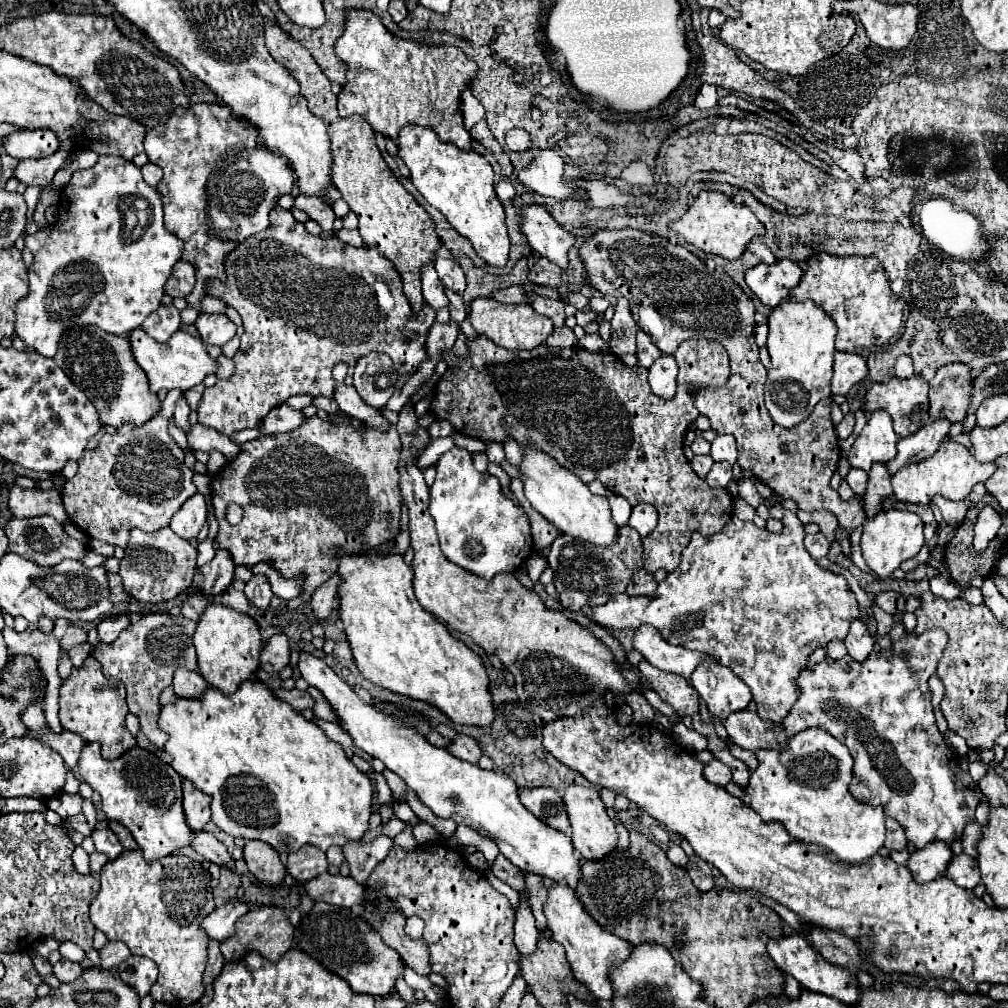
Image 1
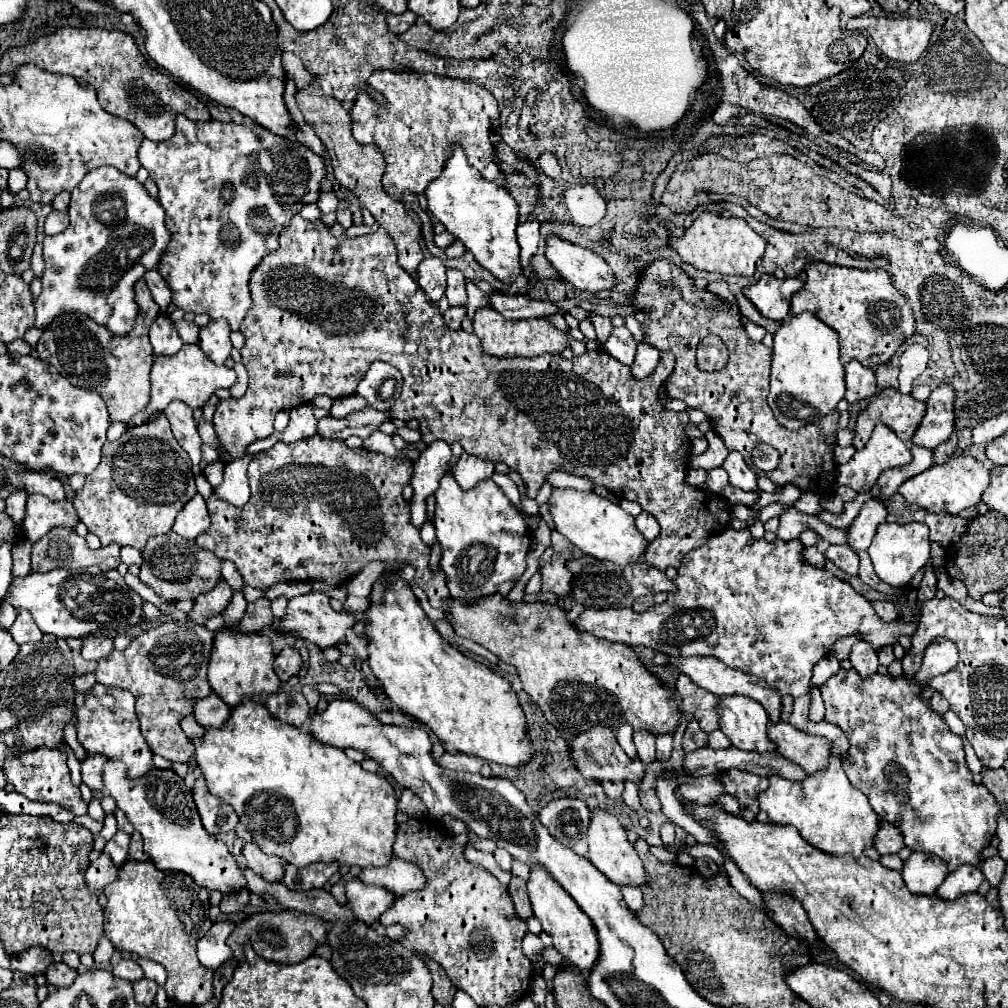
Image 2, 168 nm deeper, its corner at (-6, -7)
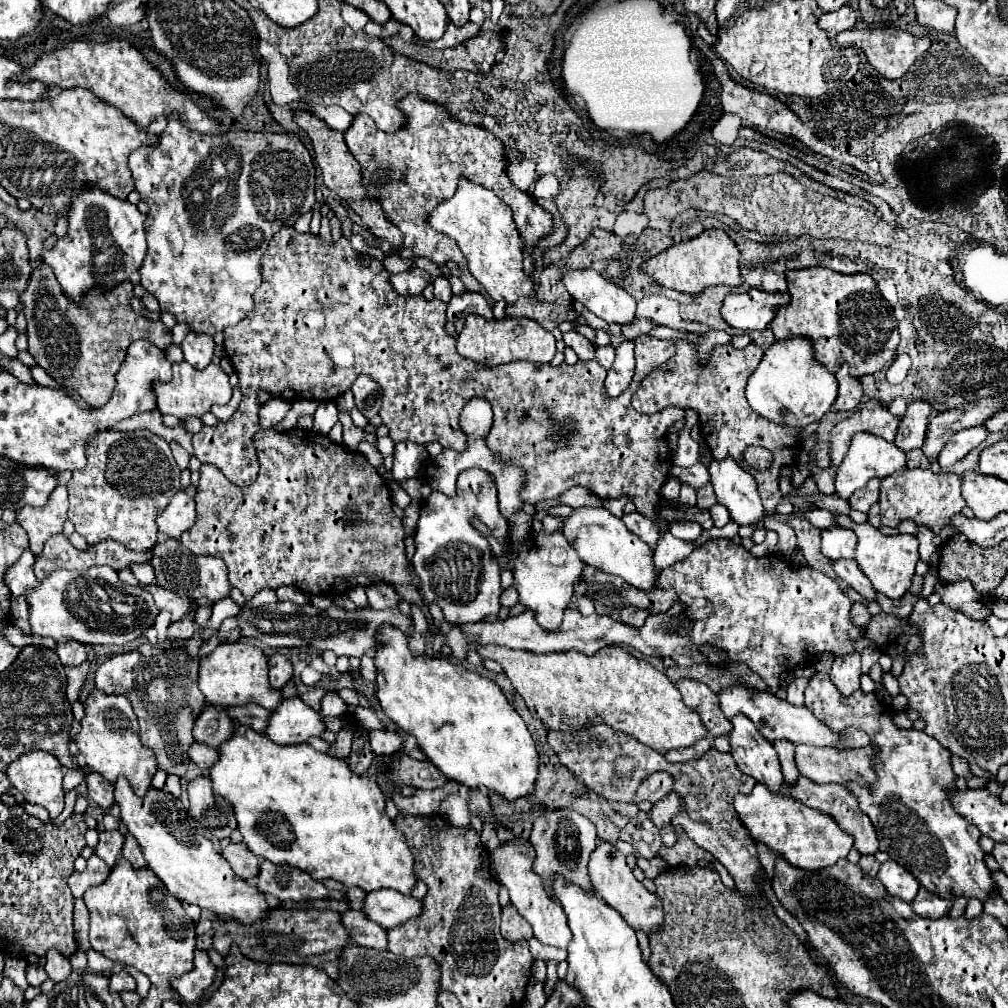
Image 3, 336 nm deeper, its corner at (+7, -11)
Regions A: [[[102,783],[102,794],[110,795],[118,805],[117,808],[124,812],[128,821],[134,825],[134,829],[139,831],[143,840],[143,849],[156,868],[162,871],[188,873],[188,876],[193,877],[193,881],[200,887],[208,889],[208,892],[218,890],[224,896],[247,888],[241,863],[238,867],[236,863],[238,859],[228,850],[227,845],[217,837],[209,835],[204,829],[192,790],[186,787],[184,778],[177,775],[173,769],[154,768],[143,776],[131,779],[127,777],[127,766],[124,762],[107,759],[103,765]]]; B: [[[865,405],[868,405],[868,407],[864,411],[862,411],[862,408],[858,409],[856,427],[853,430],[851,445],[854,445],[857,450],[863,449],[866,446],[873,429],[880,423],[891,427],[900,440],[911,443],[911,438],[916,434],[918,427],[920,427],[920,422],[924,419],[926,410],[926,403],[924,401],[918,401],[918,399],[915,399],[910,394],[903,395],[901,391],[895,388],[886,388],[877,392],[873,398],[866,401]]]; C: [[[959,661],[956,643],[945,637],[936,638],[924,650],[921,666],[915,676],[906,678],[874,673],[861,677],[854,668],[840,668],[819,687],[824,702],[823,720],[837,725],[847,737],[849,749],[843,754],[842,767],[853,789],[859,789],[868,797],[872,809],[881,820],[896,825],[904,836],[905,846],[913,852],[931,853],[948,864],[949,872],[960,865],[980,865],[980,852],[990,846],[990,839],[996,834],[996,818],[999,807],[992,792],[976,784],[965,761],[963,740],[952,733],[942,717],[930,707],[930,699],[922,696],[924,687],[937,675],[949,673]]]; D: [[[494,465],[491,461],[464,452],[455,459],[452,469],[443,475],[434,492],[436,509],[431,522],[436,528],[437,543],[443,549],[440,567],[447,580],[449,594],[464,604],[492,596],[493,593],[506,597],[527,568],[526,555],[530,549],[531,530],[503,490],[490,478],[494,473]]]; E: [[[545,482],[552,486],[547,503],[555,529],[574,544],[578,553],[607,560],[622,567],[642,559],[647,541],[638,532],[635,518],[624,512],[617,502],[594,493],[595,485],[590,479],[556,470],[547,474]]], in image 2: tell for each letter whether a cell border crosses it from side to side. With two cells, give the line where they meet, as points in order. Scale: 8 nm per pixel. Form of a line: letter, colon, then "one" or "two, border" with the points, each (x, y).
A: one
B: one
C: one
D: two, border (452, 469), (452, 476), (462, 488), (469, 488), (480, 480), (489, 478)
E: two, border (552, 486), (568, 486), (592, 492)

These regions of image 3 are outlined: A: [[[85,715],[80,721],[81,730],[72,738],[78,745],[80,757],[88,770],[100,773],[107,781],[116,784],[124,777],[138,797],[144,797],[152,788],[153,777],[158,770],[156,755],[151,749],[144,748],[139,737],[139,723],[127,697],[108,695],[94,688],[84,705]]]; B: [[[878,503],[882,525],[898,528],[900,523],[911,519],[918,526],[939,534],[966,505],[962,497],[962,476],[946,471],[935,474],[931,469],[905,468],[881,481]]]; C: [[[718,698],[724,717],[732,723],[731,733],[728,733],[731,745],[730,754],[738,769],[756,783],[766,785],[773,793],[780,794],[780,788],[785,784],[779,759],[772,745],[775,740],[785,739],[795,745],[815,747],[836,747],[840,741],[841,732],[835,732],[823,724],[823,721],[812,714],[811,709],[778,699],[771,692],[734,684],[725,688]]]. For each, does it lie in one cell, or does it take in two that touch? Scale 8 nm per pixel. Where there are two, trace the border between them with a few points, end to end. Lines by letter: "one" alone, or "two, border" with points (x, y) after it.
A: one
B: one
C: two, border (729, 719), (737, 713), (744, 714), (758, 732), (771, 743)

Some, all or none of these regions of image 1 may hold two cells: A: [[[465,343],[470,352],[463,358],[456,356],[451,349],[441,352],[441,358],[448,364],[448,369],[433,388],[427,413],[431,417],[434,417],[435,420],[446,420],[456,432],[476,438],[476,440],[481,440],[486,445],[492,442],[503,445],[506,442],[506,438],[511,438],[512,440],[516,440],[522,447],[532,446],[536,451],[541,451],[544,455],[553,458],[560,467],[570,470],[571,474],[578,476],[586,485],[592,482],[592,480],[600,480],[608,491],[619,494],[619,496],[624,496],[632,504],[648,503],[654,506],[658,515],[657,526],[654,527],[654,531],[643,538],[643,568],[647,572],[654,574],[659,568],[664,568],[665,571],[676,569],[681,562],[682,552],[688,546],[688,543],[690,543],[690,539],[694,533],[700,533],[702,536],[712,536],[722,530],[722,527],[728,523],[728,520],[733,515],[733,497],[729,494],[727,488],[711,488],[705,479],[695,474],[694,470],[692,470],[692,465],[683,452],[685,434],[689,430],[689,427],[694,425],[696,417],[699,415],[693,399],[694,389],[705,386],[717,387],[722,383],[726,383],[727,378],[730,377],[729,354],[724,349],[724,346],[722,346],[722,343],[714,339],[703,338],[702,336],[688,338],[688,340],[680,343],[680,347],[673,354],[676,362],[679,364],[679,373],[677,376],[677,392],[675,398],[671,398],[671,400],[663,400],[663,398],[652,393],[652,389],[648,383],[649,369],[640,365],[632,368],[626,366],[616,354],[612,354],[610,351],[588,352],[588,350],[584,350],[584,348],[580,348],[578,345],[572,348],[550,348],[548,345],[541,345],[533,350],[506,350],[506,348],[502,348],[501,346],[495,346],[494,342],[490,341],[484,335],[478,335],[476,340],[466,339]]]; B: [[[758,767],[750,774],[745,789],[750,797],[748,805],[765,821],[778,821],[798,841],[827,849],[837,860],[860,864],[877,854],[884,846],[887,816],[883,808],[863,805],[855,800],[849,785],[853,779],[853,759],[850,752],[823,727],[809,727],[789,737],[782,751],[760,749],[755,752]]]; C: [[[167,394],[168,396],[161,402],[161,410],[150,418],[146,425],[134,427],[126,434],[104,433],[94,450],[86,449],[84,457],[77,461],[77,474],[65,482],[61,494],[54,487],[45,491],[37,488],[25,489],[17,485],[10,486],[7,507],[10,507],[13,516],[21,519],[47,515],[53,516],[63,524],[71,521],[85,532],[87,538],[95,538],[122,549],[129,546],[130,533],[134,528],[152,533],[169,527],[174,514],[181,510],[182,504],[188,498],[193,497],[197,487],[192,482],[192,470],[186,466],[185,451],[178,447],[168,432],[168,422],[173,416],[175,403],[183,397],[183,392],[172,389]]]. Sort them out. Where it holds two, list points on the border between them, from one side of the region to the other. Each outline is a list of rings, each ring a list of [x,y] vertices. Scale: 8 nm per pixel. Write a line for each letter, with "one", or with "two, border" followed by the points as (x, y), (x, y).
A: one
B: one
C: two, border (61, 494), (62, 507), (69, 520)

